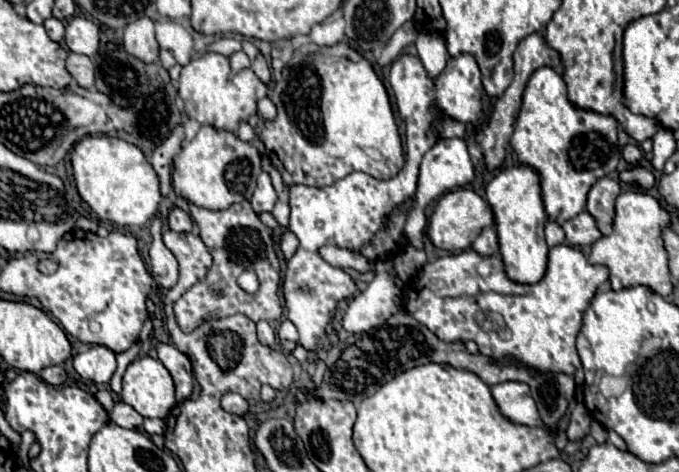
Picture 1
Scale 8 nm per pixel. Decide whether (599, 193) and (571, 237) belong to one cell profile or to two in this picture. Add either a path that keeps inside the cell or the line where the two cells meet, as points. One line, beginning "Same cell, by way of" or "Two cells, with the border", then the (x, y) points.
Two cells, with the border (586, 210), (590, 212), (590, 214), (595, 218), (598, 228), (600, 229), (600, 232), (603, 235)

